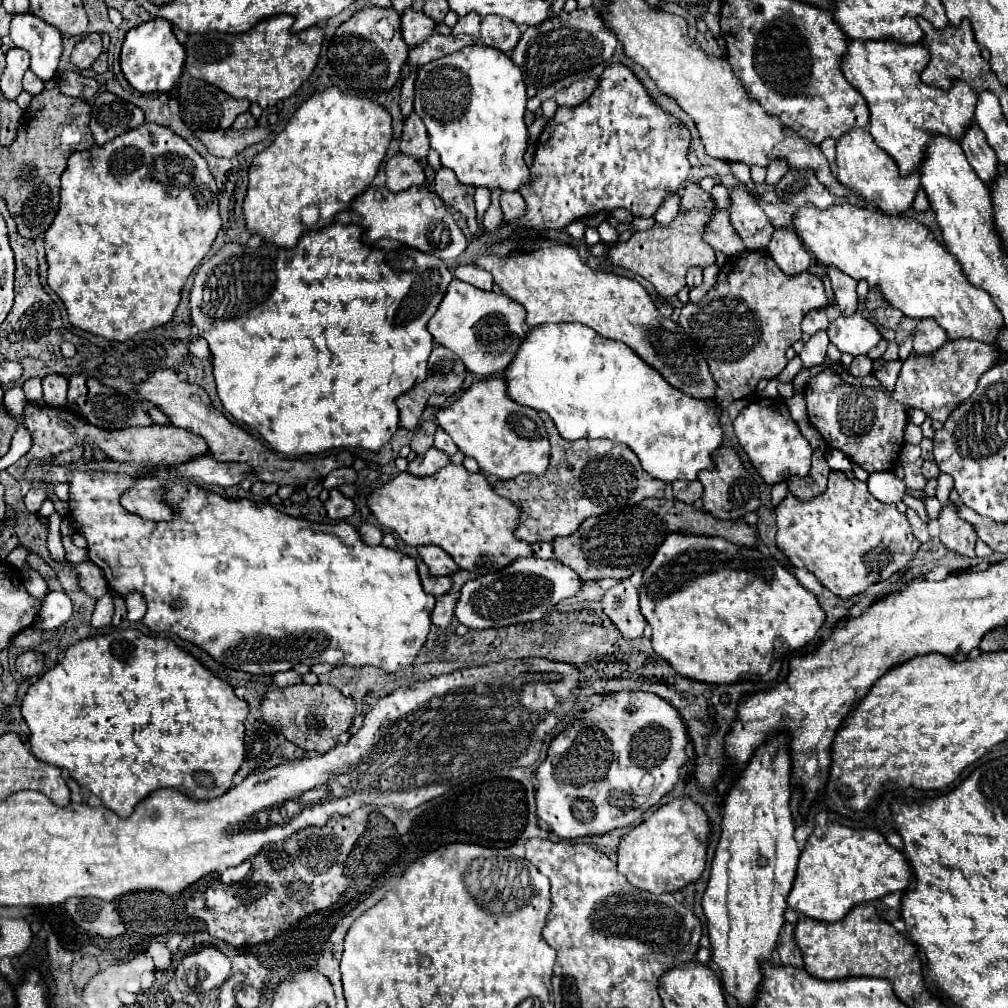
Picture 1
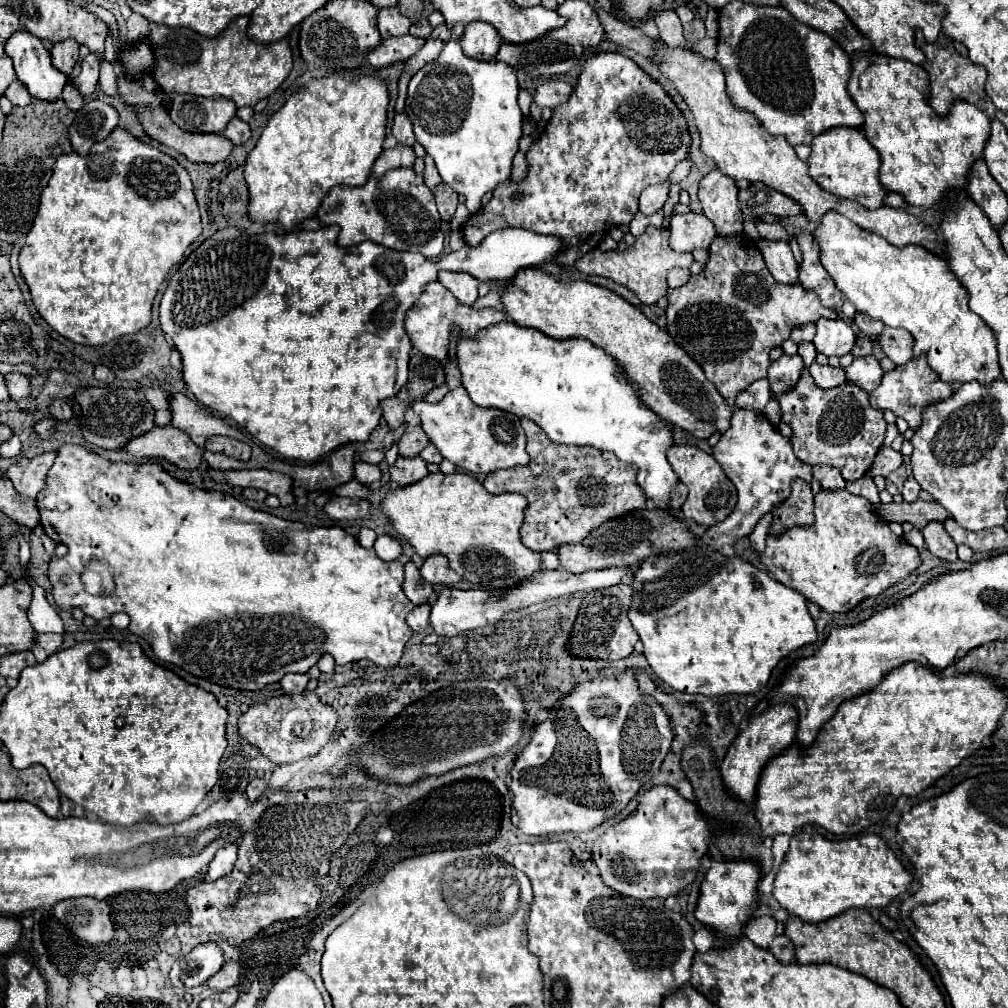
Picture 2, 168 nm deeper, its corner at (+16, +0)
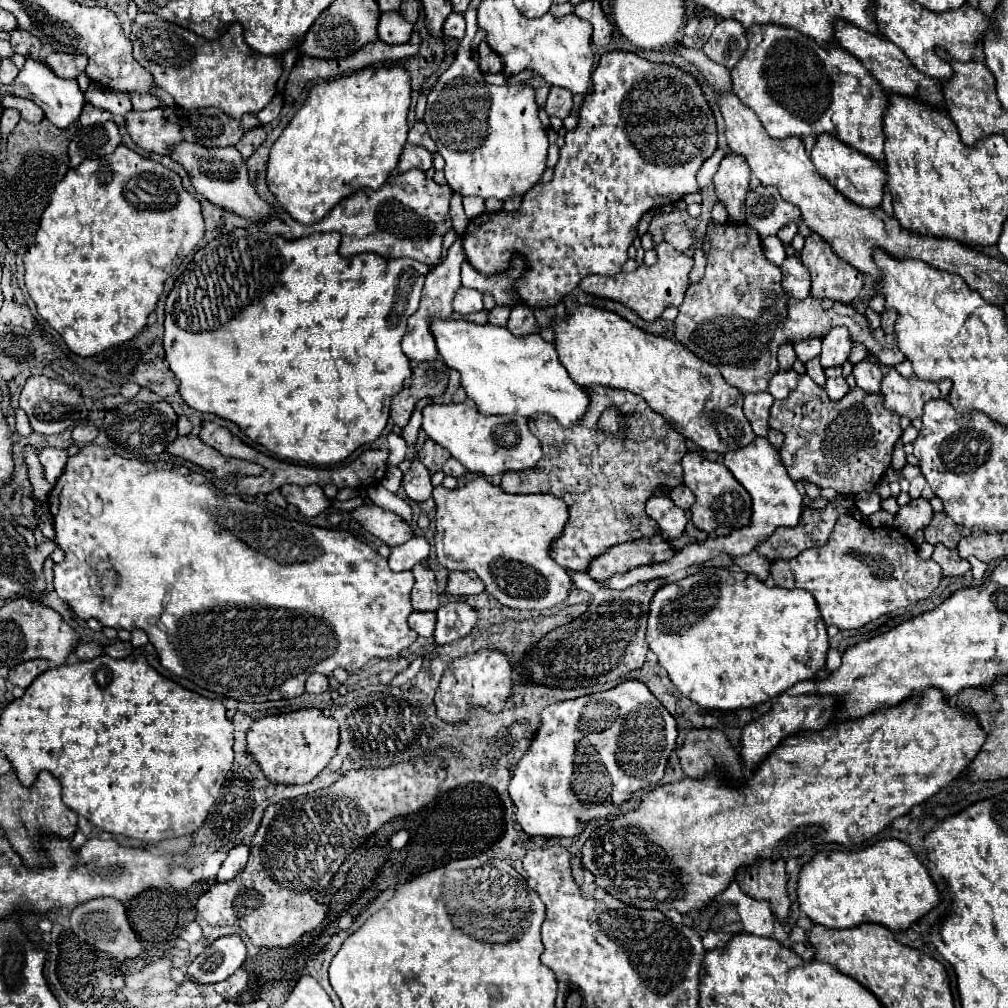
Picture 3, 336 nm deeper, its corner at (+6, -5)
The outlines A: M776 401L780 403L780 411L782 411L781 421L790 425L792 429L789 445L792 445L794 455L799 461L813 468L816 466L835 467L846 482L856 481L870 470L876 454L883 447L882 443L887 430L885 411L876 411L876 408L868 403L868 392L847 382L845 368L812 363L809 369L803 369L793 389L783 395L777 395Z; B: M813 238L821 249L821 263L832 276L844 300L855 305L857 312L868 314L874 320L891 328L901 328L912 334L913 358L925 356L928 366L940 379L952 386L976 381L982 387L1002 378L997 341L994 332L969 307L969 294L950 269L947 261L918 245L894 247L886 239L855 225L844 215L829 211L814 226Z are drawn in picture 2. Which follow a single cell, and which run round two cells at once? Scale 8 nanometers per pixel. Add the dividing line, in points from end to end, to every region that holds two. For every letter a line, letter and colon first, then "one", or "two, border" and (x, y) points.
A: two, border (807, 369), (813, 381), (821, 388), (831, 388), (846, 382)
B: one

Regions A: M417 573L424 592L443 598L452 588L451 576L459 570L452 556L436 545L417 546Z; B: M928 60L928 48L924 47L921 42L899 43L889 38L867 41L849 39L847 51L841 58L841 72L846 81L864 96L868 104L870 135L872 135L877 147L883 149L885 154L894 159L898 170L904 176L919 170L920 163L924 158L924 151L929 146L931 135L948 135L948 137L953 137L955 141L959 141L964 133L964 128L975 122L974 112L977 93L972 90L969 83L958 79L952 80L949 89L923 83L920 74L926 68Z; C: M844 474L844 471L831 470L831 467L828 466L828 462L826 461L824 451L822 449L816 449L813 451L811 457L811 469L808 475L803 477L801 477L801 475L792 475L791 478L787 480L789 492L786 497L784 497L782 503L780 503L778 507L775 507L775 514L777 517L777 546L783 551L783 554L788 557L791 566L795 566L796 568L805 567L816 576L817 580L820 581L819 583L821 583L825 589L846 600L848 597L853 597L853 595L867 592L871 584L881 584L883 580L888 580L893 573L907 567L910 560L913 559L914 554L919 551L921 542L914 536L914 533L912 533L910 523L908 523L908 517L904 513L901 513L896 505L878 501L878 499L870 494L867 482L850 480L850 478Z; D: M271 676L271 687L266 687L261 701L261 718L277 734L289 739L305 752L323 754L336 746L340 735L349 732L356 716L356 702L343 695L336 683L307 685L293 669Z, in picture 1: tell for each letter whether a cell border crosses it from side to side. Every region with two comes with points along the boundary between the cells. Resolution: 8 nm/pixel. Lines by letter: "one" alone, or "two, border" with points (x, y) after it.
A: two, border (418, 558), (427, 566), (427, 570), (430, 573), (437, 575), (448, 574), (450, 576)
B: one
C: two, border (831, 470), (826, 487), (814, 497), (805, 500), (789, 492)
D: two, border (302, 683), (297, 682), (283, 687), (273, 685), (271, 687)

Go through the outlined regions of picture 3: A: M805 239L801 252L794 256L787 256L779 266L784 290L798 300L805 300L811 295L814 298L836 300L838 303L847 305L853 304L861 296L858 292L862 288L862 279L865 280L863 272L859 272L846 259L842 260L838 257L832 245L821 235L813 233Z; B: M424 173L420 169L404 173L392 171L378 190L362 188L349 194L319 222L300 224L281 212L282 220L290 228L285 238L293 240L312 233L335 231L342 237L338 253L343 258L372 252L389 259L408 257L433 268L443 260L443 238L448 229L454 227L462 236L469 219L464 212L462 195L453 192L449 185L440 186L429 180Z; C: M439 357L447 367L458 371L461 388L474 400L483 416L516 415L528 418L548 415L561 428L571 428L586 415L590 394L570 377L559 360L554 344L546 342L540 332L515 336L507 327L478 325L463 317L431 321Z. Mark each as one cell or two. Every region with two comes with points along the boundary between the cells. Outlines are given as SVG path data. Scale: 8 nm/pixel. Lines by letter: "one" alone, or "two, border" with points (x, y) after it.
A: two, border (796, 255), (809, 272), (811, 294)
B: two, border (453, 192), (450, 195), (448, 205), (452, 226)
C: one

